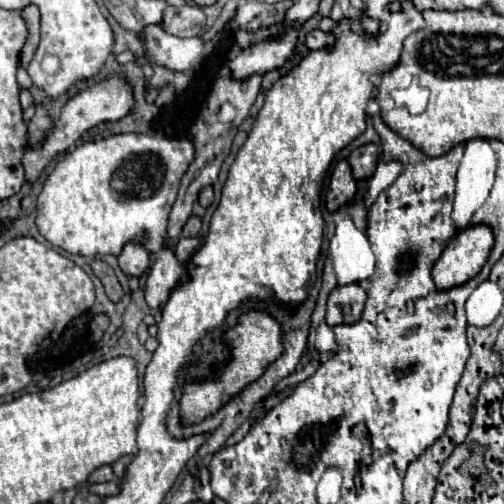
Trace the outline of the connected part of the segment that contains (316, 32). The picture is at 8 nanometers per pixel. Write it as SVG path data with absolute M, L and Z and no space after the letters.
M313 29L311 33L307 33L307 47L317 51L317 49L331 49L335 45L335 37L331 31L321 31L321 29Z

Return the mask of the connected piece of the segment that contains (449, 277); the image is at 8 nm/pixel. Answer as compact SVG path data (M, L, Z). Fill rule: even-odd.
M469 225L455 235L433 265L433 281L439 291L465 285L485 265L493 247L493 233L487 225Z

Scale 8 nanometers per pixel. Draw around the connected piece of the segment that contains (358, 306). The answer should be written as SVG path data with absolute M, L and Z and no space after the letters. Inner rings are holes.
M357 283L337 285L327 299L325 323L329 327L341 323L355 323L361 317L363 305L365 305L365 291Z

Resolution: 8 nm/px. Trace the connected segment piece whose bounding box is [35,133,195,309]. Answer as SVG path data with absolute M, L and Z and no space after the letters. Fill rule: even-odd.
M125 133L125 135L111 135L101 141L89 141L79 147L75 147L71 153L65 153L63 159L55 165L53 173L45 179L43 189L37 197L37 229L39 233L53 245L85 255L85 257L97 257L97 255L117 255L121 253L121 247L133 239L141 239L145 247L149 247L149 253L157 259L153 263L147 287L145 287L145 301L151 309L161 307L167 299L173 287L181 283L185 277L185 265L177 263L177 257L173 251L165 251L165 255L157 255L157 247L161 247L161 235L165 235L165 223L169 219L169 207L173 207L177 197L177 187L181 183L183 173L187 171L189 163L195 157L195 145L191 139L163 139L155 135L137 135L137 133Z

